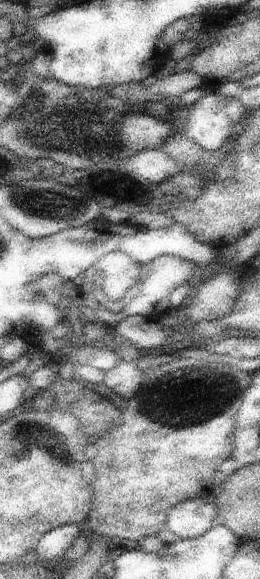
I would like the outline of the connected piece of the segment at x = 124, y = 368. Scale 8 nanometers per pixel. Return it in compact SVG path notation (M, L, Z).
M119 359L117 365L105 371L103 385L123 400L129 401L143 385L143 372L139 370L137 361Z

